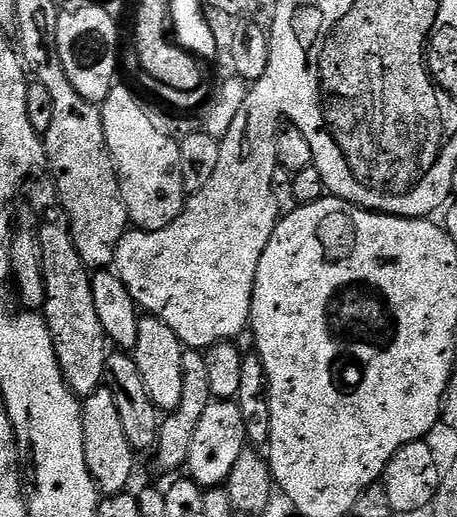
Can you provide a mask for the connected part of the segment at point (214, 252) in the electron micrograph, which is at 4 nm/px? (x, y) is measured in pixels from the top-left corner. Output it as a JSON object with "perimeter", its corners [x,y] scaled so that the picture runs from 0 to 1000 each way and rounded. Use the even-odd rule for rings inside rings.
{"perimeter":[[[580,133],[575,147],[547,162],[536,188],[536,203],[527,203],[519,226],[510,232],[510,244],[501,248],[501,257],[488,261],[479,280],[484,306],[475,309],[475,329],[466,335],[466,344],[451,354],[449,366],[416,371],[407,379],[400,408],[387,420],[387,427],[361,435],[361,443],[344,443],[341,447],[282,443],[269,453],[256,474],[247,522],[260,530],[265,544],[274,544],[274,559],[282,559],[282,567],[295,578],[295,584],[324,611],[361,621],[361,629],[370,629],[370,636],[379,636],[379,644],[387,644],[387,652],[400,662],[403,673],[451,675],[464,671],[468,663],[514,660],[521,658],[532,640],[543,638],[549,623],[549,584],[558,565],[558,538],[562,536],[562,505],[571,505],[571,489],[580,489],[580,474],[589,474],[589,458],[597,437],[593,400],[597,408],[602,364],[606,360],[602,331],[606,333],[611,323],[606,265],[615,251],[615,234],[624,232],[626,215],[628,199],[611,199],[611,168],[593,168],[593,135]]]}

